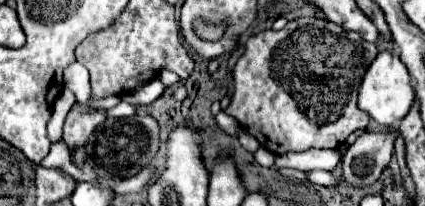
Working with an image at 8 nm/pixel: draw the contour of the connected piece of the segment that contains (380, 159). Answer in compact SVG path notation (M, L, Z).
M399 130L393 132L365 132L355 140L343 156L341 178L353 186L373 184L389 166Z

